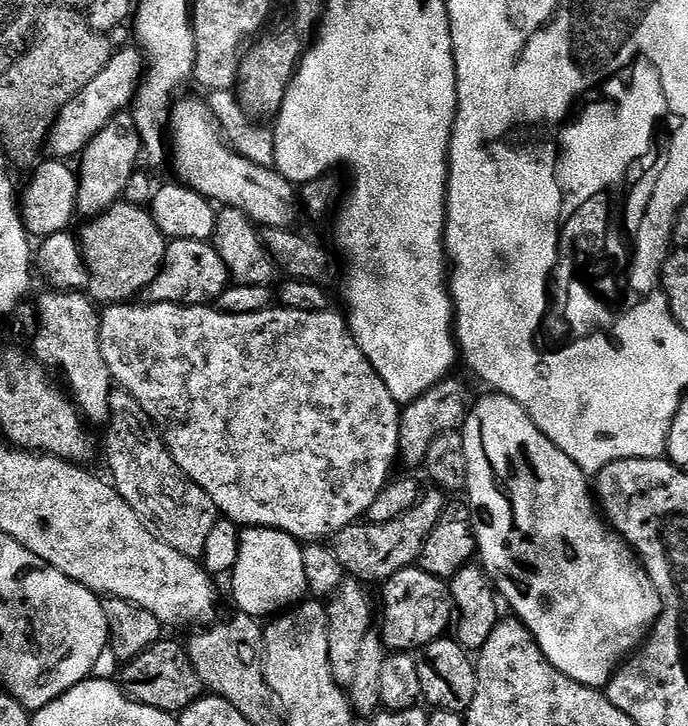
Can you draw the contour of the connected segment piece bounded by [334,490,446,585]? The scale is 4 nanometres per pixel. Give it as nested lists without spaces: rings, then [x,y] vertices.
[[[440,490],[431,491],[426,493],[414,508],[409,507],[395,520],[387,520],[381,524],[357,522],[337,532],[334,537],[334,551],[345,573],[357,581],[379,585],[403,568],[413,567],[419,561],[426,538],[445,515],[445,493]]]

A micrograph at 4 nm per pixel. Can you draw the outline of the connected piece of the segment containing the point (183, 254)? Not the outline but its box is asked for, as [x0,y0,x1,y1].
[148,240,230,306]

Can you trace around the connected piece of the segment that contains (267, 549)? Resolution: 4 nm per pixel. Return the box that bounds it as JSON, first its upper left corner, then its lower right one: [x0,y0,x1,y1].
[230,528,309,617]

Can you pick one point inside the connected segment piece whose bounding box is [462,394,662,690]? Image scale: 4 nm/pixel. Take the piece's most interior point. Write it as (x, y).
(589, 606)

